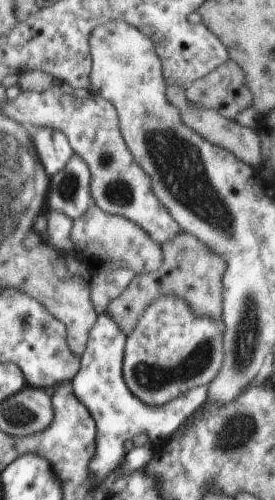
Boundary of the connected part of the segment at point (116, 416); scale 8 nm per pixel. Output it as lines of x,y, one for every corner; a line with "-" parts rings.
106,311
98,314
96,324
90,330
86,350
81,354
82,367
79,374
71,380
74,396
90,412
95,420
96,452
88,464
88,472
92,476
92,484
100,484
102,480
112,475
112,472
124,459
124,446
135,436
146,434
153,443
166,441
192,415
199,411
207,400
207,386
192,388
184,396
178,396
164,406
144,404
128,390
123,377
123,354
126,352
127,337
118,324
110,318

